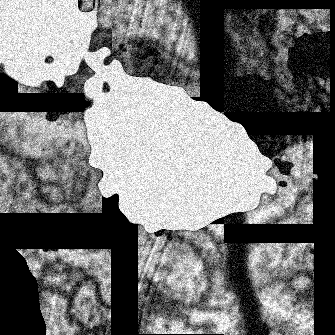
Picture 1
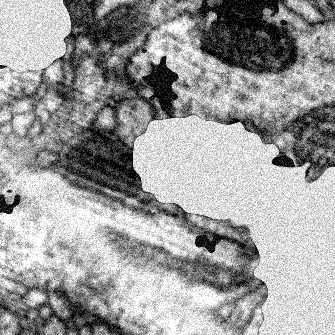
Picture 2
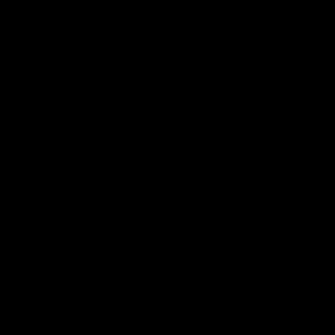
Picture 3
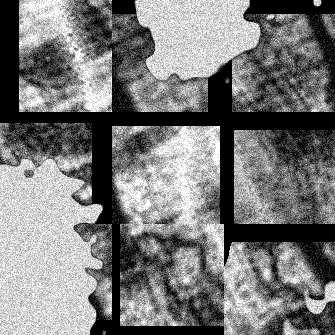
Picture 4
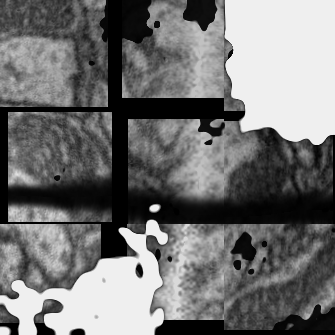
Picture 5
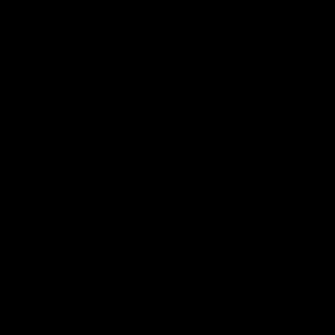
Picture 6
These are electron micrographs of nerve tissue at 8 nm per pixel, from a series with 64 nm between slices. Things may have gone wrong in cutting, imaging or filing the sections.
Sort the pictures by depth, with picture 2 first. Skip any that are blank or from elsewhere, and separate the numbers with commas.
2, 1, 4, 5

